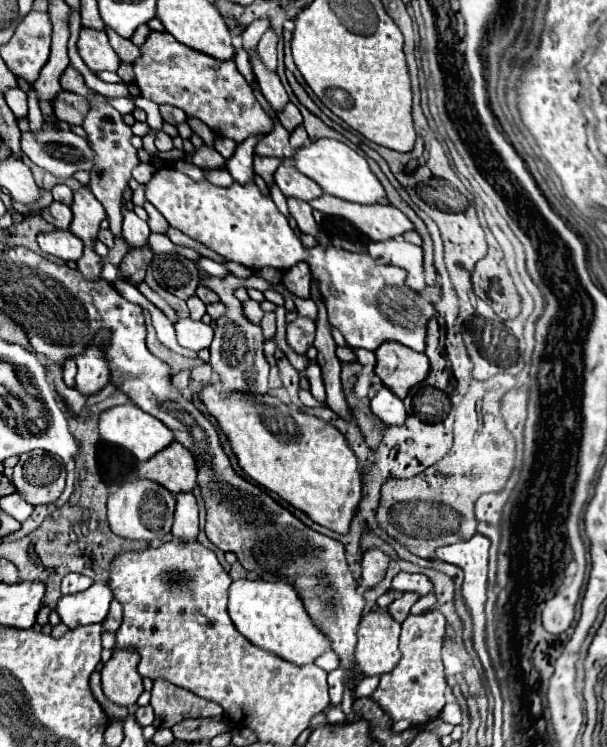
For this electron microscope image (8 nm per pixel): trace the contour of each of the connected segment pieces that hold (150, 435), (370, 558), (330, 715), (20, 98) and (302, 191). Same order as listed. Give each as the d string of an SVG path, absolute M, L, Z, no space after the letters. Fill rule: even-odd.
M133 403L121 405L121 407L113 407L109 411L105 411L99 419L99 429L101 429L101 437L113 445L119 445L127 451L131 451L139 461L147 461L151 459L155 453L163 451L165 447L169 447L175 441L173 431L161 423L159 419L139 411L139 407L135 407Z
M371 547L371 549L363 551L363 561L361 561L363 581L361 581L361 587L367 589L367 587L379 583L385 577L389 561L391 561L391 557L379 547Z
M329 704L324 710L324 713L326 715L327 723L330 725L343 723L346 721L346 715L339 705Z
M19 87L9 89L9 91L5 93L5 101L7 101L7 105L11 107L15 119L25 119L25 117L27 117L27 95L25 95Z
M291 161L281 163L277 167L277 171L273 173L273 177L275 177L275 183L279 185L279 189L283 191L285 197L311 201L311 199L317 199L323 195L323 189L313 179L309 179L307 175L297 171Z

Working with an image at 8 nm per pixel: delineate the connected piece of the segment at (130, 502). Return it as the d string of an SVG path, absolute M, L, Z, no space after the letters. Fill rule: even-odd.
M145 479L123 483L117 493L109 497L109 525L111 531L119 537L133 541L157 541L171 533L173 513L175 513L175 495L163 491L157 483L147 483Z

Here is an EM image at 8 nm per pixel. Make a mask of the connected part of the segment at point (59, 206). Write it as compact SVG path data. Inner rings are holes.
M53 201L49 207L45 207L41 211L41 215L47 223L51 223L57 229L69 229L69 225L71 225L71 209L63 203Z

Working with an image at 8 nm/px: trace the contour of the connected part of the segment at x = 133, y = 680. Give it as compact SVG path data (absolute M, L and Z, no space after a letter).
M115 649L113 657L105 663L101 671L101 683L105 695L123 707L133 707L143 693L141 675L137 671L139 653Z

